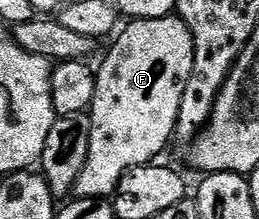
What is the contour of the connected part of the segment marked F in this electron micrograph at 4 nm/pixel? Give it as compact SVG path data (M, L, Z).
M170 16L167 18L138 18L128 23L129 27L125 31L122 29L120 33L112 39L113 47L105 54L105 59L101 62L101 67L96 67L97 83L95 84L95 96L93 104L88 111L89 123L91 124L91 144L87 152L87 164L83 168L83 172L77 178L77 182L73 186L73 194L77 198L103 198L108 199L117 193L117 185L121 182L121 177L129 170L134 170L136 166L147 166L154 161L156 154L161 154L168 144L169 138L174 137L177 128L177 117L179 116L179 104L183 100L183 88L187 88L187 80L191 76L191 68L193 67L193 37L187 28L187 24L179 17Z

